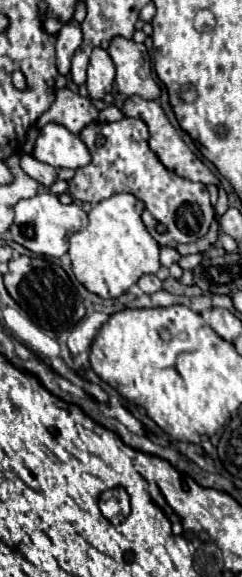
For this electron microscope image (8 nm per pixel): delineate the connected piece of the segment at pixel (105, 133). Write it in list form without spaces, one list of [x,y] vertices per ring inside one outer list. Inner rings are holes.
[[[123,117],[117,123],[95,121],[83,129],[81,139],[89,147],[93,161],[87,167],[77,169],[69,183],[69,193],[75,199],[97,205],[115,193],[131,193],[139,197],[145,203],[143,221],[159,245],[175,247],[179,243],[193,243],[209,231],[213,221],[213,207],[209,203],[207,187],[165,169],[165,165],[149,147],[149,131],[145,121],[133,117]],[[99,137],[105,139],[103,145],[97,145]],[[159,223],[165,227],[165,233],[155,229]]]

